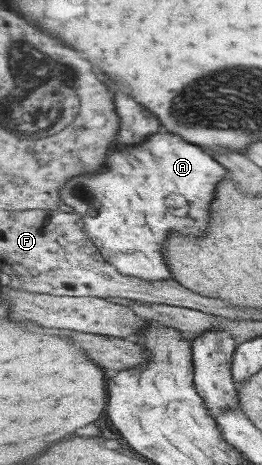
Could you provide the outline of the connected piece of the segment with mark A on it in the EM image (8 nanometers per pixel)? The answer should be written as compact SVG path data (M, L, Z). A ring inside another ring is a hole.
M152 134L142 144L129 147L114 141L111 149L106 170L73 176L64 185L61 196L84 217L87 235L121 273L154 282L168 280L172 272L162 252L166 238L174 230L186 236L206 234L204 230L210 228L208 208L214 200L212 194L216 192L216 184L224 180L230 170L178 134ZM168 204L174 204L172 212ZM178 204L190 204L190 212L182 216L184 212Z

